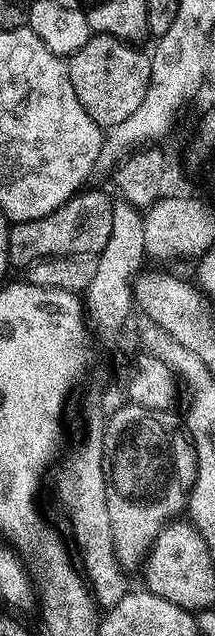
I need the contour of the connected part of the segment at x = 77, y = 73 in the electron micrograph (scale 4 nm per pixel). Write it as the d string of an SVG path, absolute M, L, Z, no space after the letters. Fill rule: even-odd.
M93 33L81 49L68 58L71 87L75 87L83 111L87 111L102 130L108 131L123 123L123 119L130 117L139 103L143 103L143 95L147 95L151 83L151 56L137 49L140 48L136 44L117 37Z

